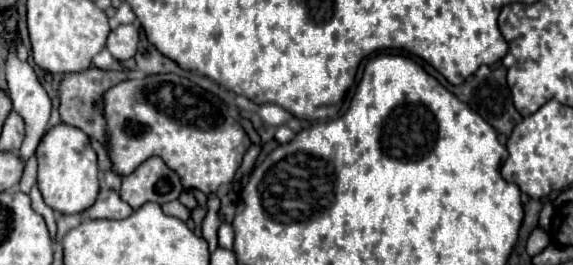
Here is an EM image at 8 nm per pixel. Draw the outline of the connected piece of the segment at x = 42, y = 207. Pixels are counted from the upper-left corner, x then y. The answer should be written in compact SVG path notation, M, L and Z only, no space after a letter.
M33 186L33 188L31 188L29 196L31 196L31 206L33 206L33 210L35 210L35 212L39 212L39 214L45 218L47 228L49 228L49 234L51 234L51 238L55 238L57 226L55 226L55 216L53 216L53 210L51 210L51 208L43 202L43 196L41 196L41 192L39 192L39 188L37 188L37 186Z

